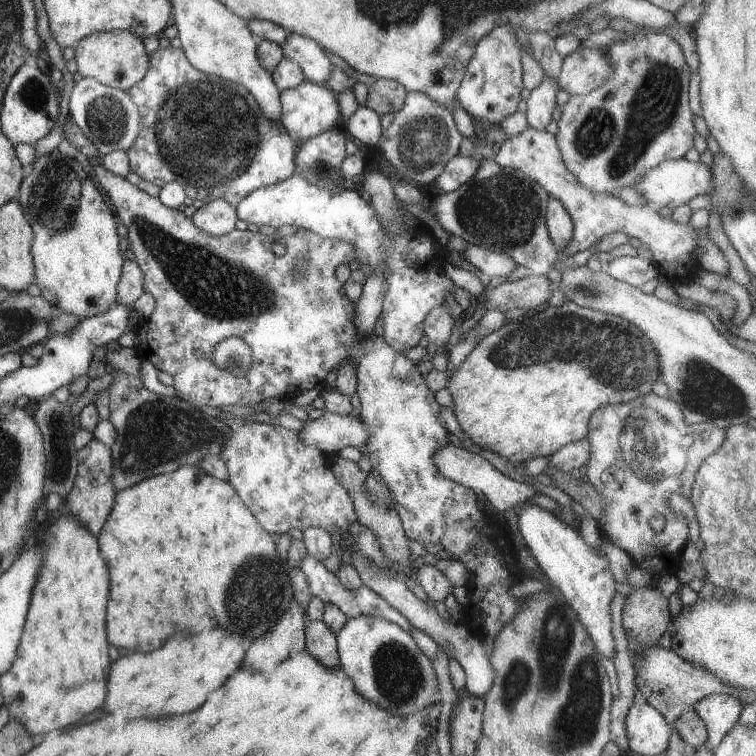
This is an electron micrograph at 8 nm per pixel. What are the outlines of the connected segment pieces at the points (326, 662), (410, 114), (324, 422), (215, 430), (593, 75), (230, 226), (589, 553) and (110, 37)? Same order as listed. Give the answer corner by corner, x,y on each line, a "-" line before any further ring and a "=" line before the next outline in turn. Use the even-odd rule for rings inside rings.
322,620
308,621
305,624
305,648
326,668
340,668
337,650
337,634
=
408,91
402,108
395,112
392,124
383,130
378,146
382,150
382,158
394,166
397,180
414,182
421,187
434,181
454,158
460,150
462,137
451,109
434,102
422,92
=
326,411
299,430
298,438
332,458
346,446
363,450
368,442
368,430
356,411
352,414
=
106,363
106,372
114,374
114,382
110,384
110,398
106,404
111,410
110,422
114,424
118,436
111,446
112,452
112,484
114,490
120,492
146,478
158,476
164,473
174,472
180,466
192,466
200,462
204,456
218,456
224,448
226,440
230,438
230,430
222,420
216,416
210,416
201,412
181,397
167,397
157,395
144,387
143,380
134,375
128,375
118,369
114,369
=
606,47
576,49
563,56
558,74
559,88
570,96
586,96
608,80
612,74
612,68
607,65
610,61
=
222,198
202,204
191,218
194,226
198,226
206,234
218,237
234,230
236,221
239,219
236,207
=
518,504
518,528
526,541
528,550
532,550
534,558
537,560
542,572
548,576
552,586
557,587
565,601
576,611
580,622
588,630
595,649
608,660
611,660
616,654
616,642
612,632
611,608
610,603
616,594
616,580
610,571
610,562
605,555
602,556
602,550
589,546
577,530
560,521
554,514
546,511
536,504
=
110,30
100,33
92,33
78,42
75,46
76,65
78,66
79,77
96,78
102,84
112,86
120,90
130,90
150,70
151,55
146,52
144,42
128,32
128,30

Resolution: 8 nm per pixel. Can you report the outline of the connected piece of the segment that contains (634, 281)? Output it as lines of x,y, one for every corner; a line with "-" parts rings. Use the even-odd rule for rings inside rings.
640,255
616,257
605,264
604,271
619,281
640,287
648,280
654,280
658,275
658,268
651,260

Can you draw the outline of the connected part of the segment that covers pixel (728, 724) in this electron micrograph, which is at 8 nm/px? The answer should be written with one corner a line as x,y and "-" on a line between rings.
718,693
702,698
692,707
705,722
708,748
715,749
722,742
722,738
739,722
743,706
736,696

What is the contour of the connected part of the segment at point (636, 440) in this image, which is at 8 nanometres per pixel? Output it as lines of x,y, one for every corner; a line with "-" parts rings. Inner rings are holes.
648,393
630,402
596,408
588,420
586,438
590,442
586,481
604,498
604,512
597,520
603,538
627,552
636,568
660,577
664,574
676,575
683,564
682,551
688,542
689,526
683,514
670,508
668,498
672,492
690,498
698,468
708,455
712,456
722,446
726,438
725,429
716,428
714,424
688,424
680,407
672,399
-
656,515
665,517
666,525
661,533
655,533
650,528
650,520

